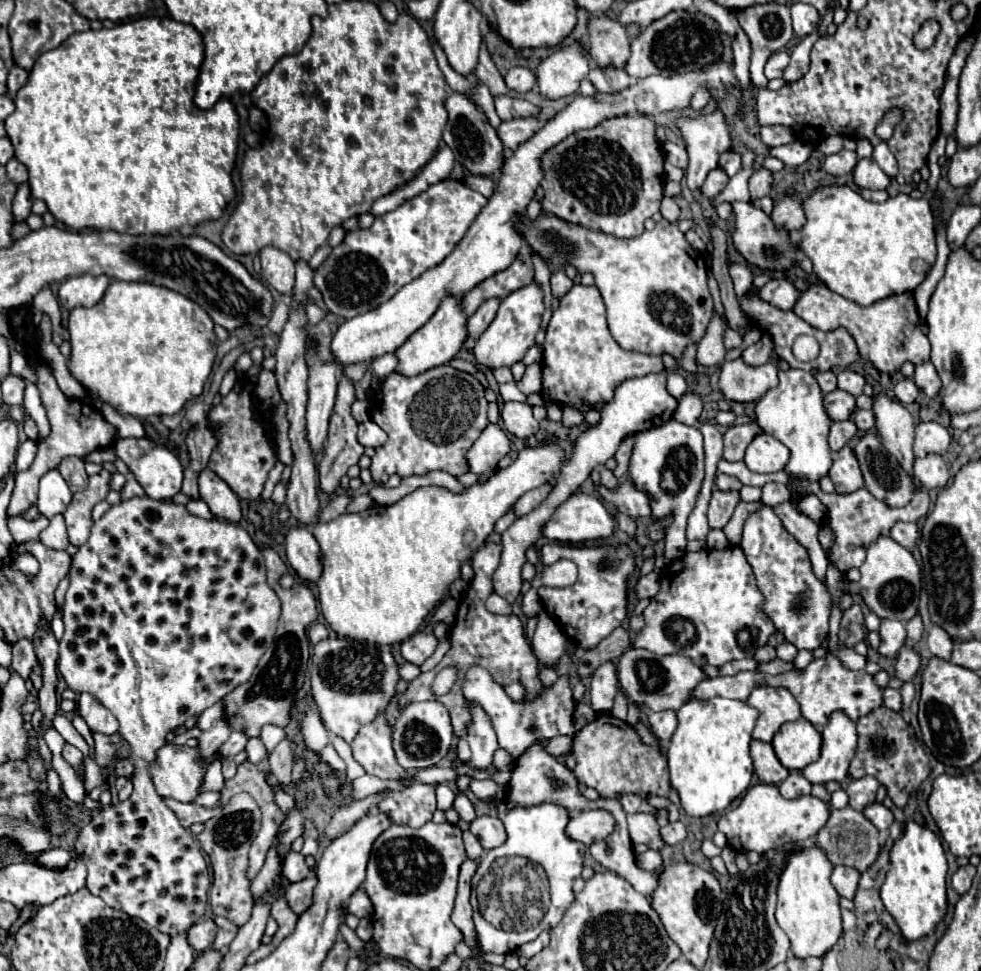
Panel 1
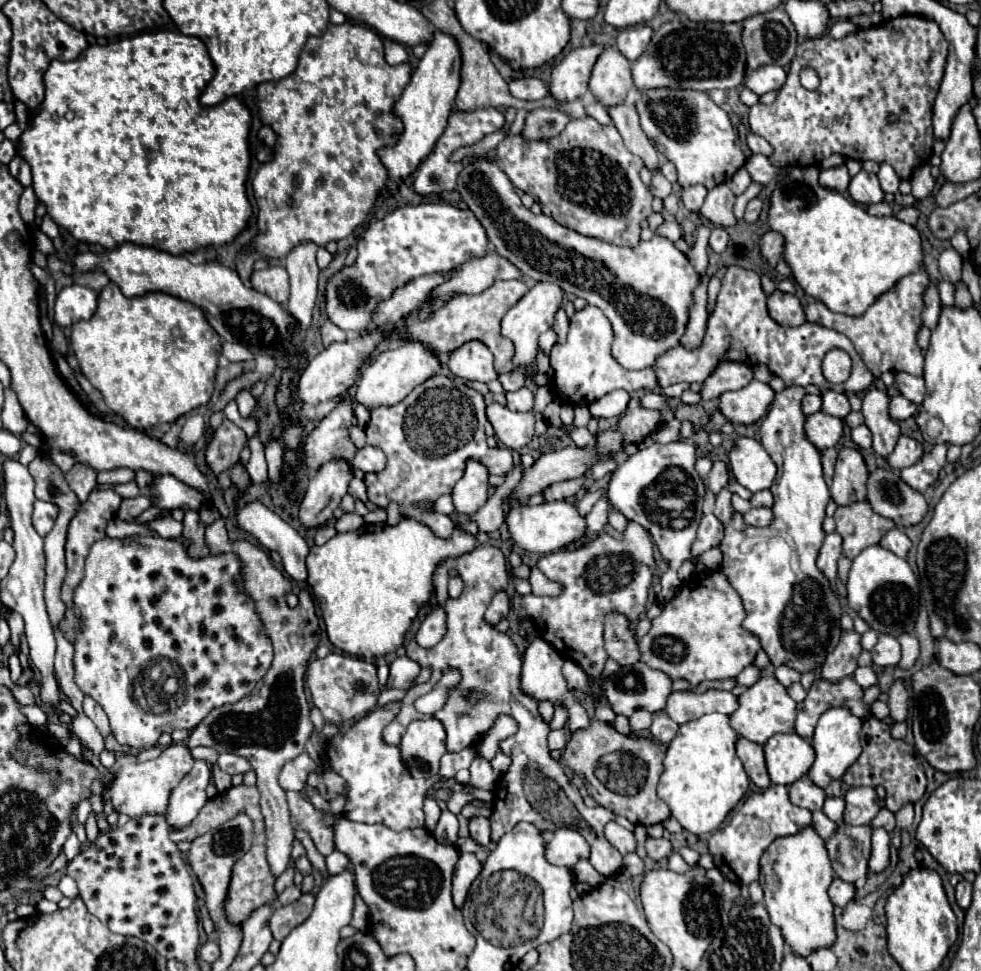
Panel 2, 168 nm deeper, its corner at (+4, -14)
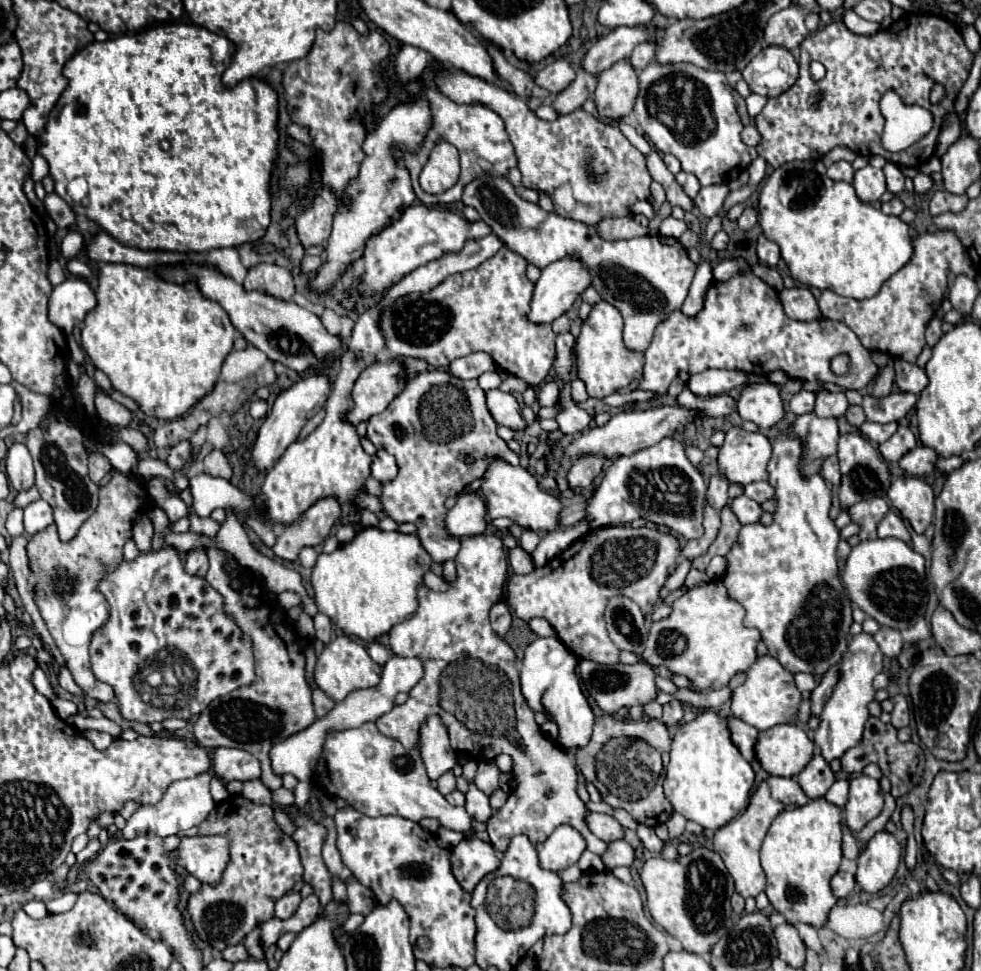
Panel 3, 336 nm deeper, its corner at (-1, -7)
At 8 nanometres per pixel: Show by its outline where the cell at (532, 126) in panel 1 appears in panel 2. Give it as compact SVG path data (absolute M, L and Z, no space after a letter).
M539 108L527 114L521 136L525 136L525 140L551 140L565 130L567 122L569 116L563 112Z

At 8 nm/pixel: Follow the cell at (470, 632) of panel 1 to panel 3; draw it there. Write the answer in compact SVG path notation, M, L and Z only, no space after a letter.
M482 533L464 537L460 543L462 547L456 555L456 579L450 587L436 593L426 585L420 585L418 609L410 619L394 625L388 633L394 655L418 657L424 665L424 677L412 687L408 701L384 713L376 721L376 727L380 733L398 739L406 749L416 749L420 745L420 727L426 717L438 715L448 729L452 749L468 759L492 761L496 753L512 755L516 799L508 799L488 821L490 841L500 853L508 849L510 839L516 835L526 835L532 845L540 845L558 825L570 825L582 833L592 853L602 855L606 843L594 837L586 827L584 817L588 809L576 795L576 767L568 753L554 747L534 723L534 711L528 709L526 699L520 693L516 655L488 623L488 611L494 603L502 601L504 583L508 579L508 555L504 553L502 539Z

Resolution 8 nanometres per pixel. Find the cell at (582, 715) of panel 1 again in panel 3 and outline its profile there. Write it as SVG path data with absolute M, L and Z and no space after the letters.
M548 637L536 639L524 651L520 683L522 695L532 711L544 711L558 725L558 743L564 749L580 749L590 743L590 733L594 725L594 713L580 691L580 683L576 677L578 659L562 645L562 641Z

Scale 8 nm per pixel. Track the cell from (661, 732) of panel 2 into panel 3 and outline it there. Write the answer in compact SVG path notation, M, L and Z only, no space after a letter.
M670 701L670 703L664 705L664 717L662 717L662 721L670 727L670 725L680 723L682 721L682 715L684 715L682 703L680 701Z

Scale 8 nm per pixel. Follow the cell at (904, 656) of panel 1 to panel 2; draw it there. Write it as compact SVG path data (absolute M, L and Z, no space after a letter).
M895 680L891 690L889 690L889 708L891 708L891 718L895 722L905 720L905 716L907 716L907 700L909 700L909 692L905 688L905 682Z

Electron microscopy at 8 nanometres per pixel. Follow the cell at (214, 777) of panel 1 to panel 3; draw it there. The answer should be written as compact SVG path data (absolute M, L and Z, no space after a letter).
M212 777L212 799L214 799L216 803L222 803L228 795L230 795L230 793L226 791L224 783L222 783L218 777Z

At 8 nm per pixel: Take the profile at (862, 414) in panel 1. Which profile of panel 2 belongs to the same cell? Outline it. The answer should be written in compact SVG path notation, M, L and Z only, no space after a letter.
M863 424L863 426L857 426L851 430L851 436L853 436L853 442L859 446L859 448L871 448L871 432L869 428Z

